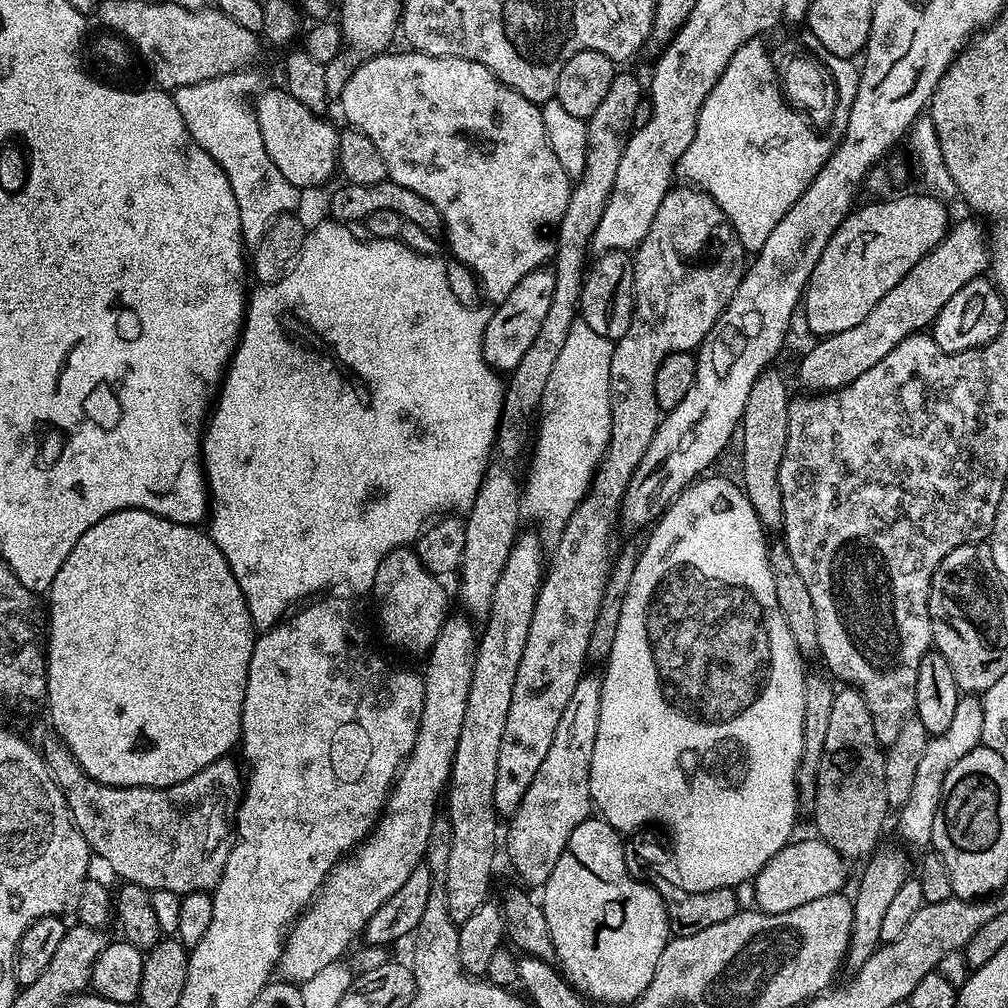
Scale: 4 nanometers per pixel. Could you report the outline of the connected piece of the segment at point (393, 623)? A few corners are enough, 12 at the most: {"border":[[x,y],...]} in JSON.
{"border":[[411,547],[378,566],[371,595],[394,647],[431,649],[450,615]]}

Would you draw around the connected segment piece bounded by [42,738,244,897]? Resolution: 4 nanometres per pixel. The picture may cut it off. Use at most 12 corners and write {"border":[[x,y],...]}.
{"border":[[42,748],[76,829],[121,876],[215,889],[244,794],[215,760],[169,788],[90,778]]}

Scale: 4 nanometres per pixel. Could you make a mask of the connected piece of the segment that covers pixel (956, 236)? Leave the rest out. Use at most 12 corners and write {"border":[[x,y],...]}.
{"border":[[951,225],[850,330],[815,341],[801,389],[836,392],[923,333],[990,268],[986,228]]}

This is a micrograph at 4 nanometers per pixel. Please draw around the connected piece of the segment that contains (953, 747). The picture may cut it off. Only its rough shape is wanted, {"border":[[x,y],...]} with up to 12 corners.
{"border":[[964,694],[931,737],[899,809],[900,836],[928,848],[946,774],[982,744],[984,701]]}

